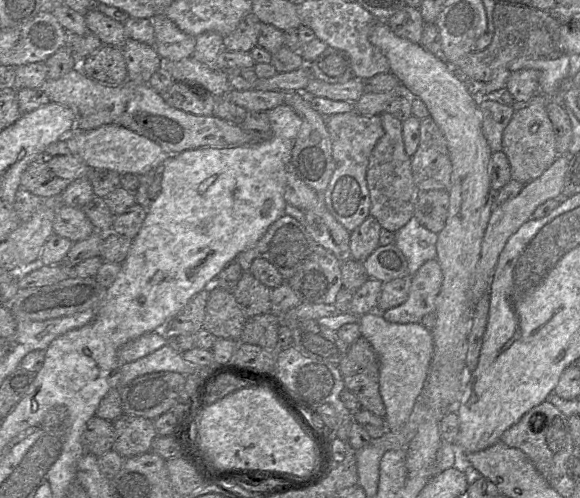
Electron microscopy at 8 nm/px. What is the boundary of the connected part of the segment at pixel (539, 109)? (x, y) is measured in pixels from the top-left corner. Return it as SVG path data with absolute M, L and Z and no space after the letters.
M538 93L528 103L515 105L515 112L503 131L502 152L508 158L511 178L523 185L541 176L558 156L554 128L546 111L547 103L548 98Z

